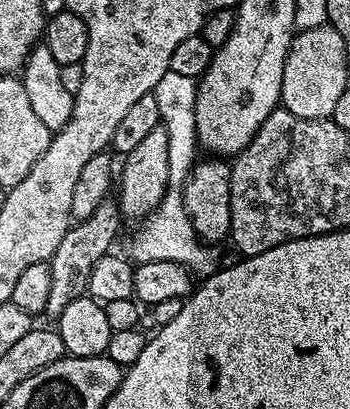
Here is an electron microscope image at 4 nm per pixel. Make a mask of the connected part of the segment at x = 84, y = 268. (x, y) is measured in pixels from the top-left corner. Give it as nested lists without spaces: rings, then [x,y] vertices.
[[[108,196],[97,204],[97,208],[88,218],[80,218],[65,232],[61,244],[57,244],[57,252],[53,252],[49,263],[53,284],[49,288],[49,304],[46,313],[58,316],[65,312],[67,305],[73,300],[84,297],[87,294],[89,284],[89,272],[93,272],[93,264],[101,260],[112,249],[115,242],[115,233],[119,230],[121,215],[119,204],[114,197]]]

